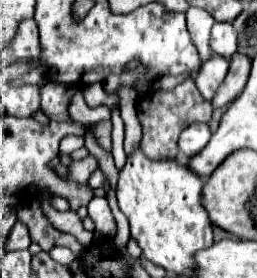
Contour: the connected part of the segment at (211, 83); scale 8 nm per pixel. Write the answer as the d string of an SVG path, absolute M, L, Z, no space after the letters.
M212 55L210 61L206 61L200 67L200 71L194 75L194 83L206 101L212 101L216 89L224 81L226 73L228 73L228 59L220 57L220 55Z

